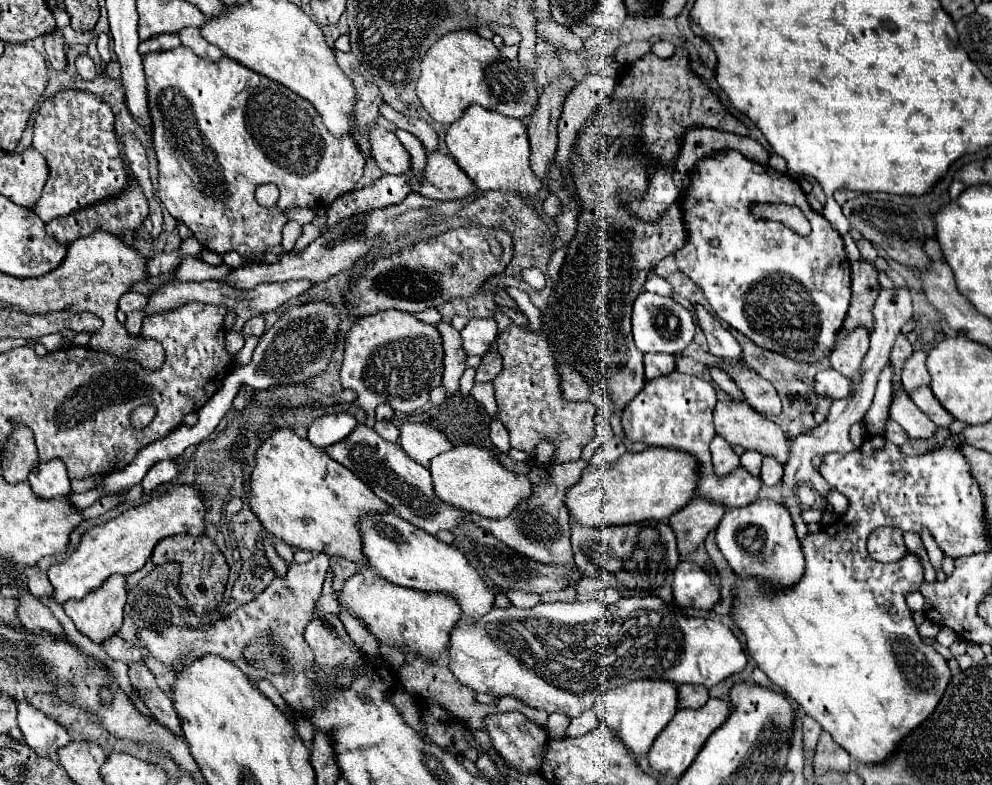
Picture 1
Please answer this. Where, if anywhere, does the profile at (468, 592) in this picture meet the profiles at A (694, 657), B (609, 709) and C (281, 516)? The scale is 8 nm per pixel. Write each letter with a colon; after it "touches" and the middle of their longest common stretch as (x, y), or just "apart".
A: touches (479, 618)
B: apart
C: touches (360, 533)

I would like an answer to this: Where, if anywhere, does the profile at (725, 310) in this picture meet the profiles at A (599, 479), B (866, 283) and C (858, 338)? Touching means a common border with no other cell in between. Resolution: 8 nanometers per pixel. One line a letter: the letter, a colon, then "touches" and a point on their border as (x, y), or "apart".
A: apart
B: touches (849, 300)
C: touches (833, 347)

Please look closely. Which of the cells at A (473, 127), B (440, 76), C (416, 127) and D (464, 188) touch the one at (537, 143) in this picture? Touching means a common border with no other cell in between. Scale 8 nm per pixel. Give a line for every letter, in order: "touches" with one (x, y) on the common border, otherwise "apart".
A: touches (529, 158)
B: touches (538, 102)
C: apart
D: apart

